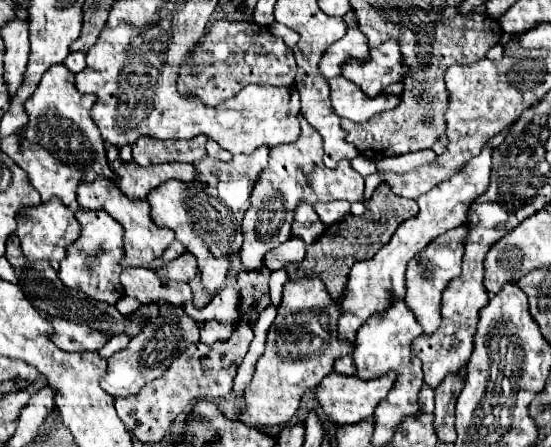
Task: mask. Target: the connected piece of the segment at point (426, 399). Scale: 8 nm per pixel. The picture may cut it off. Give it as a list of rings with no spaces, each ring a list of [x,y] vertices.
[[[423,384],[418,397],[420,410],[424,413],[433,413],[435,409],[434,404],[434,390],[426,384]]]

